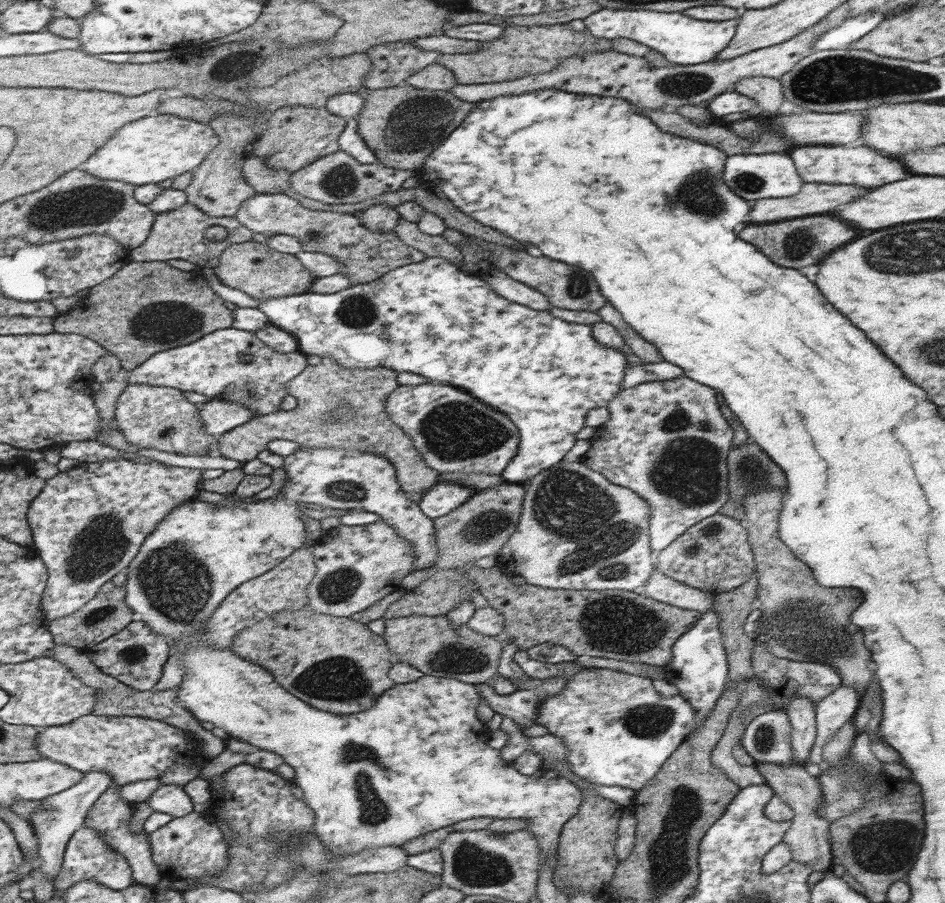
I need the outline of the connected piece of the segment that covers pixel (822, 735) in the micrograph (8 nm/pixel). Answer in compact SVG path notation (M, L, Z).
M841 686L836 692L826 696L816 705L816 739L809 755L810 763L820 764L824 743L830 742L834 735L838 734L842 726L850 722L850 718L855 718L860 710L860 695L853 686Z

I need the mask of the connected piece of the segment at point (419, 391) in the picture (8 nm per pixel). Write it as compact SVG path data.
M441 383L399 384L386 397L386 414L410 436L426 464L440 474L486 472L500 475L521 446L521 433L505 414L480 402L465 390Z

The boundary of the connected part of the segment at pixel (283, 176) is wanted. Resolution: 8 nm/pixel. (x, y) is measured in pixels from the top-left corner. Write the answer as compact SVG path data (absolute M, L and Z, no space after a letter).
M255 155L245 164L243 176L250 185L262 194L280 194L292 188L292 172L288 170L275 170L268 167L267 162Z

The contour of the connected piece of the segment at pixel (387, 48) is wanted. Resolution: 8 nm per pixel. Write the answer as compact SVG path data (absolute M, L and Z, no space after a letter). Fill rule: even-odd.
M408 40L374 45L366 53L372 62L372 69L370 69L370 74L366 75L365 90L402 86L406 84L409 76L436 62L441 56L438 51L420 49Z

